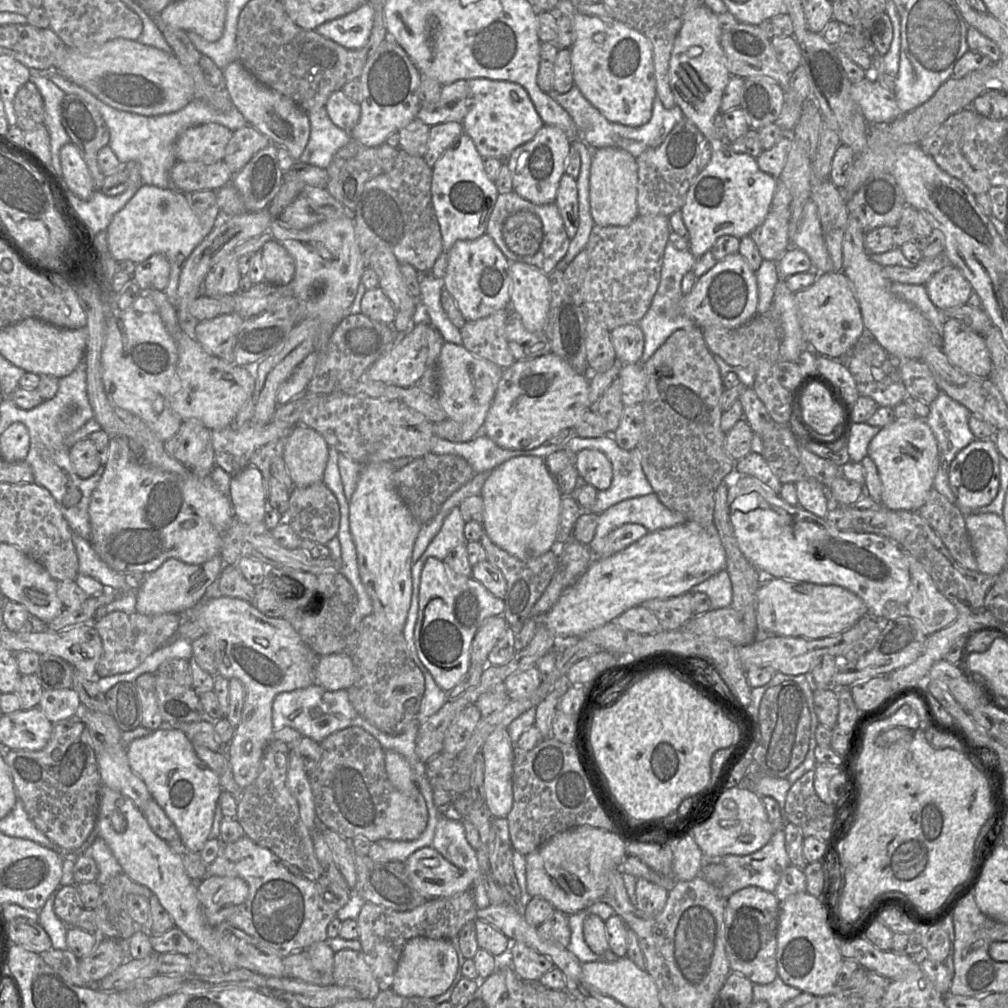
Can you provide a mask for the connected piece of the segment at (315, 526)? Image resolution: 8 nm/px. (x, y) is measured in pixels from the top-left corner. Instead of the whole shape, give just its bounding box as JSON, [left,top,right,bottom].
[282,482,340,545]

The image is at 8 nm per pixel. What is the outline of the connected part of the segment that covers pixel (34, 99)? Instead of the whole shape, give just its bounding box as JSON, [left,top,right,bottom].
[13,81,45,130]

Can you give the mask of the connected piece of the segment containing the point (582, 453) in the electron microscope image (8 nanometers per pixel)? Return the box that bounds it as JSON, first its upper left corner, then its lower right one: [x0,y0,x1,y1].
[574,450,613,491]

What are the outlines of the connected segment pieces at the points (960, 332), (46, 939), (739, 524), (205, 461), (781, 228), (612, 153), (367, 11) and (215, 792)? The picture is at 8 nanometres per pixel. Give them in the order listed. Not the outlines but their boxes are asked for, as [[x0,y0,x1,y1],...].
[[940,319,994,378],[7,919,52,955],[726,476,910,616],[163,420,215,476],[749,210,792,262],[589,147,638,226],[315,3,374,50],[126,729,223,853]]

